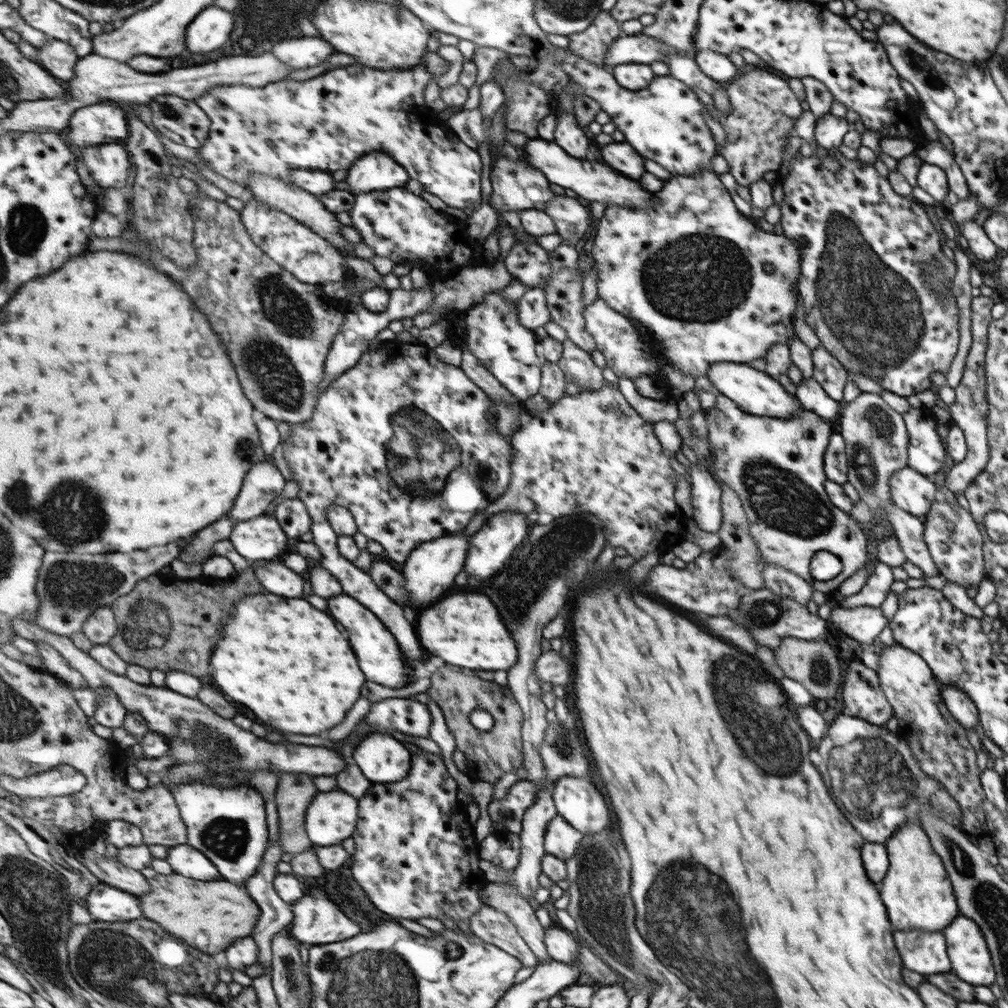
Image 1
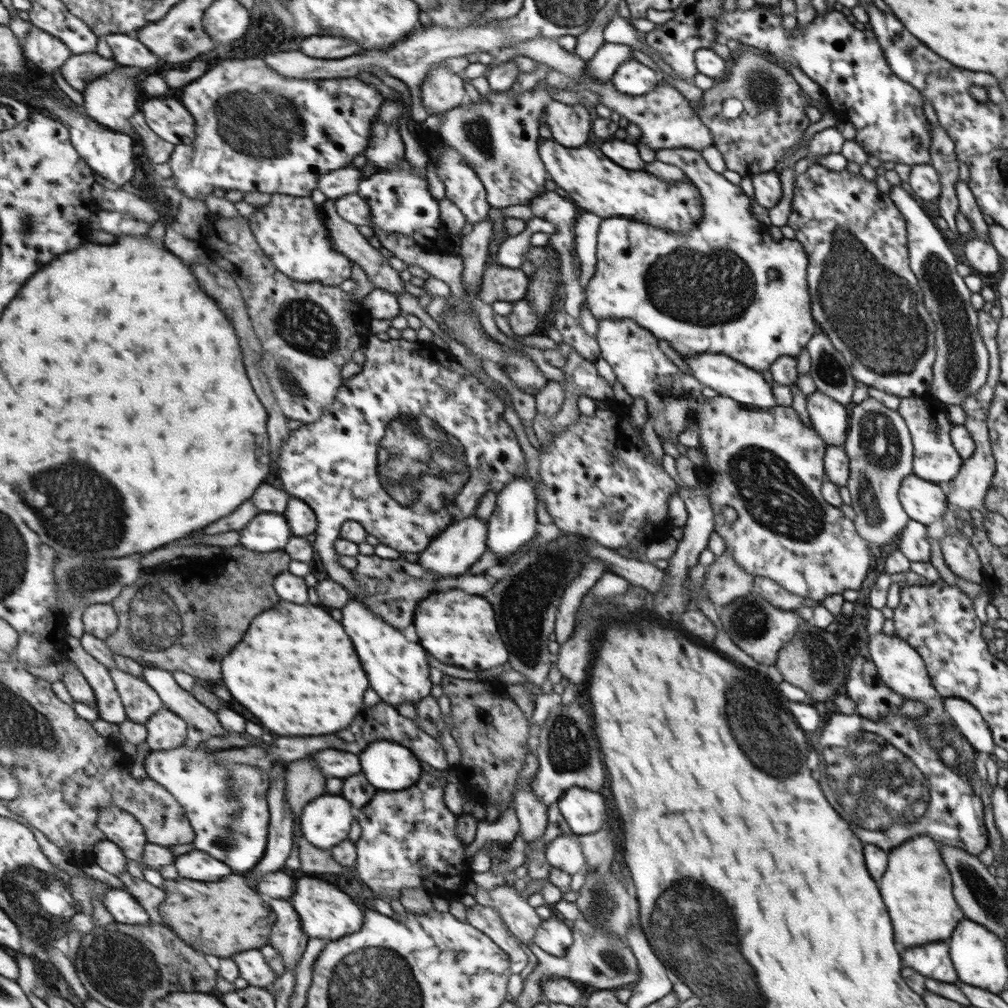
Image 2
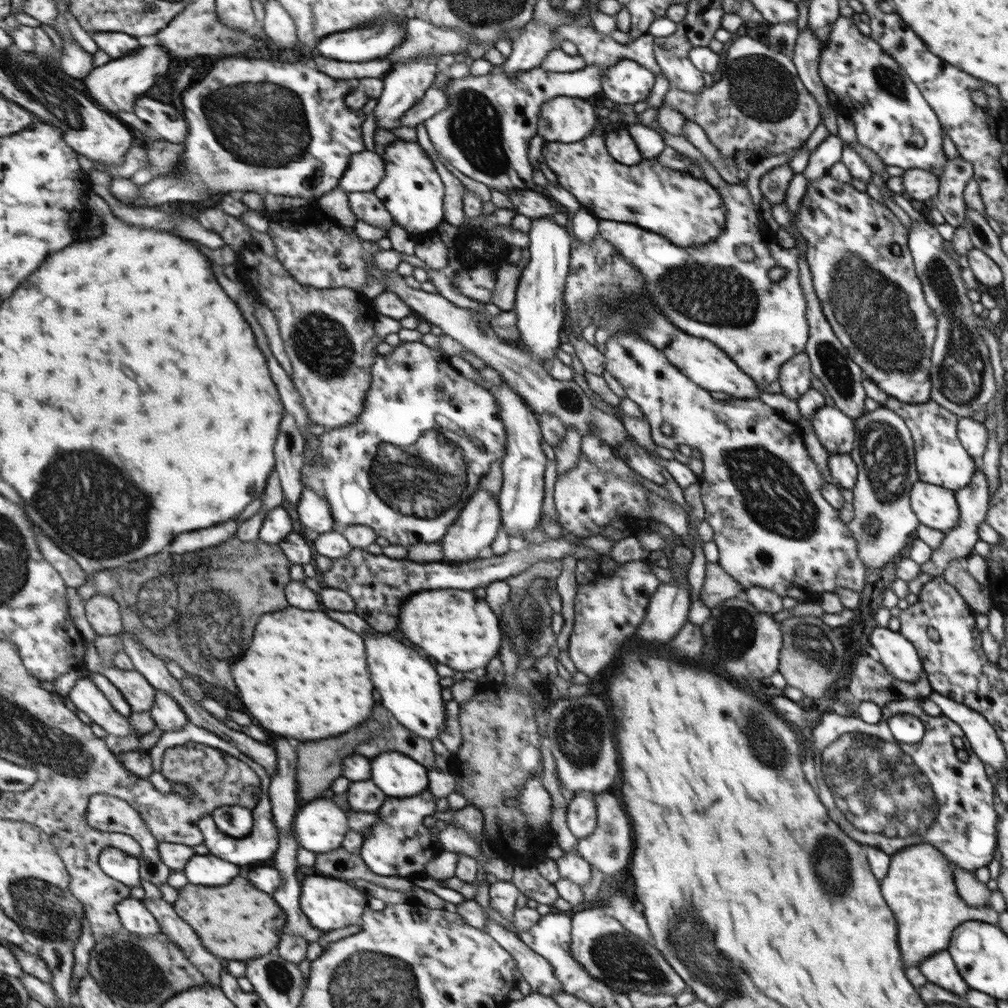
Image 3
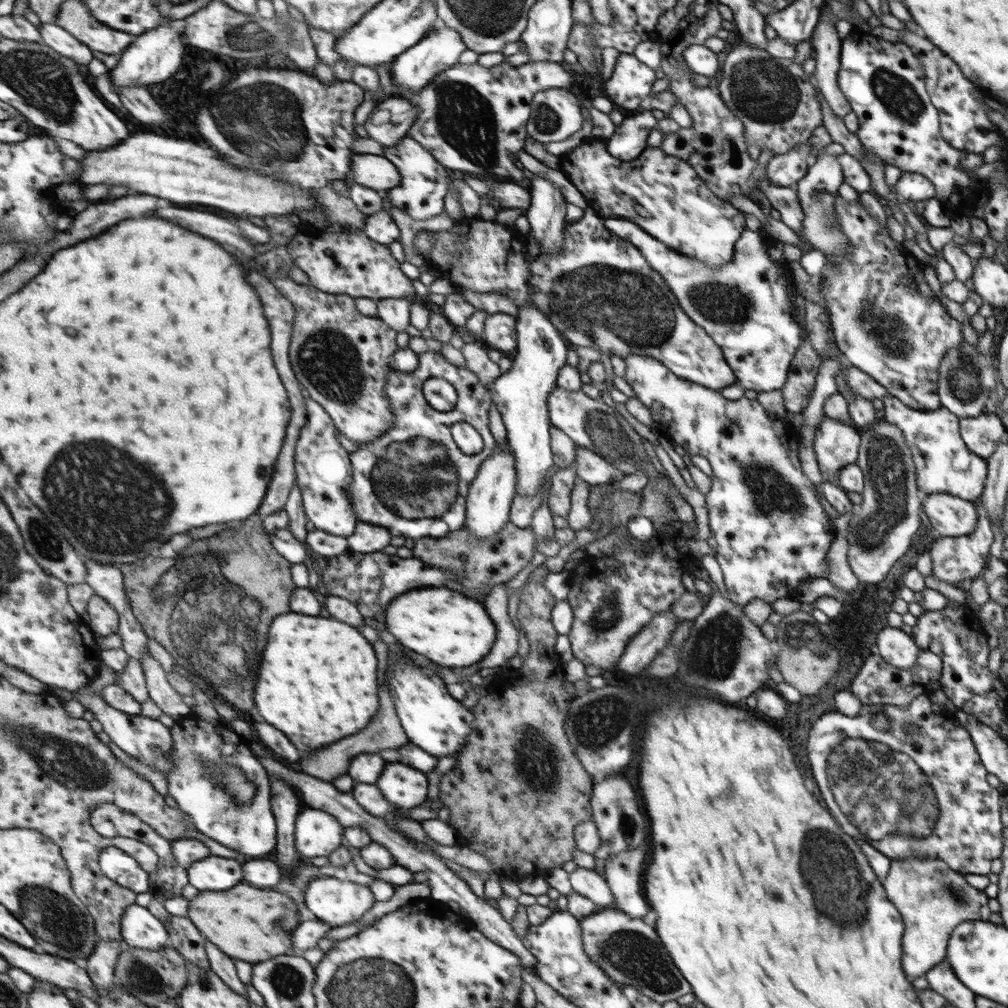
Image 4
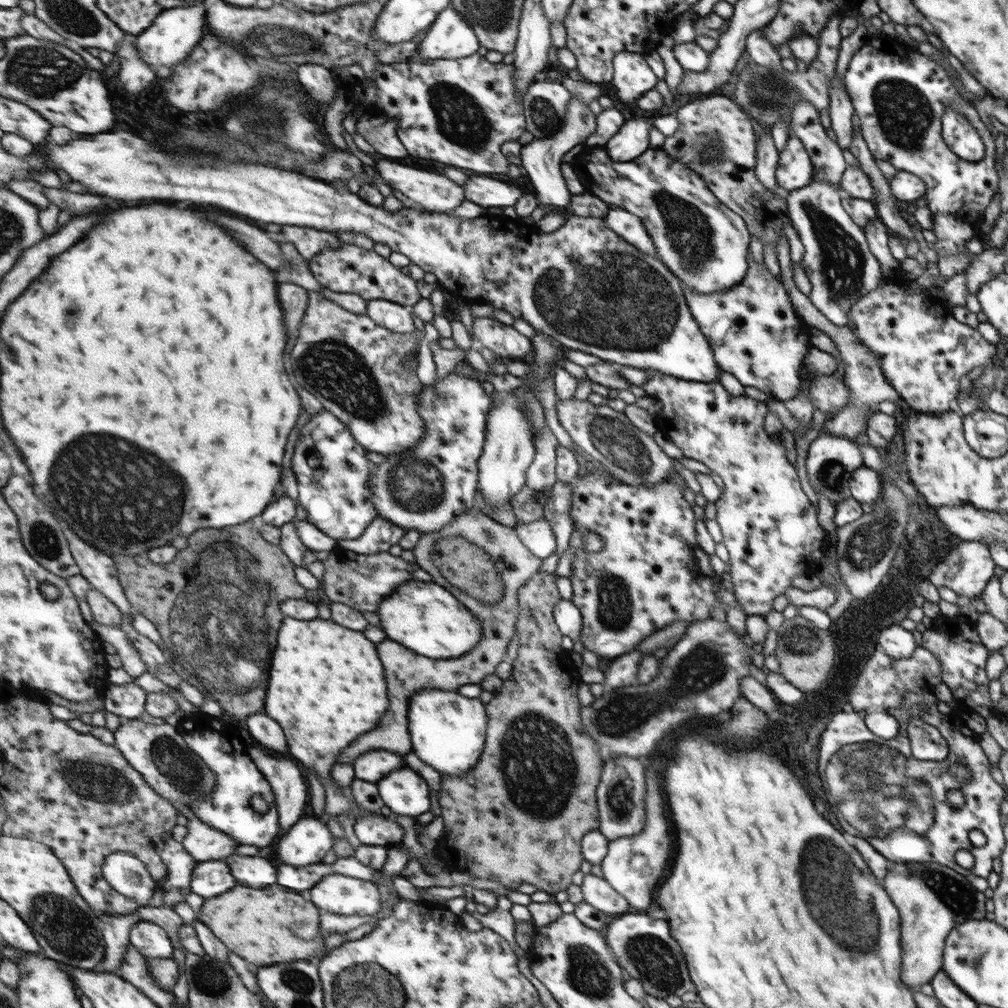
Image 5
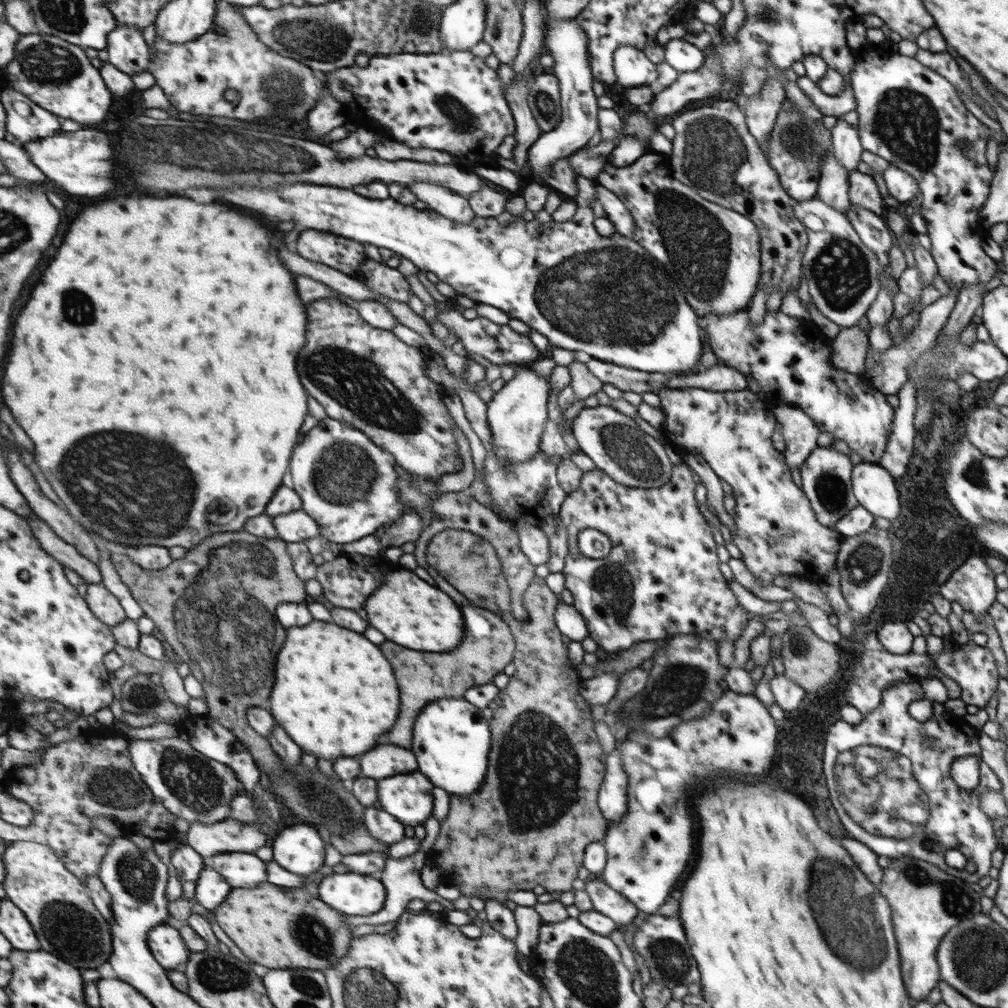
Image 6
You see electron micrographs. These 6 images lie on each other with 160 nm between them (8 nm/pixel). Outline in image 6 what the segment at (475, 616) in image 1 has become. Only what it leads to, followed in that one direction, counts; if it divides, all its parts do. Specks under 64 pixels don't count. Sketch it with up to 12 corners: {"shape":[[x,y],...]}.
{"shape":[[411,570],[385,576],[367,600],[389,640],[449,652],[461,608]]}

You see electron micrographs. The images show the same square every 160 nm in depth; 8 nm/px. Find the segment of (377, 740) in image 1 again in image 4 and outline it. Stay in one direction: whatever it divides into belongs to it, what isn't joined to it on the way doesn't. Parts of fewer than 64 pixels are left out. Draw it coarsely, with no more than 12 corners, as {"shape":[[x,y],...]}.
{"shape":[[389,764],[377,786],[394,808],[423,808],[429,778]]}

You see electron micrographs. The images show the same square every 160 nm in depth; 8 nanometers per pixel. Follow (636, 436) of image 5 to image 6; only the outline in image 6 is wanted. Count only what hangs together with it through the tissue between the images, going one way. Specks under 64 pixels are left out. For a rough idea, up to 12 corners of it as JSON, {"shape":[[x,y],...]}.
{"shape":[[610,406],[571,422],[578,450],[618,483],[657,488],[673,451]]}

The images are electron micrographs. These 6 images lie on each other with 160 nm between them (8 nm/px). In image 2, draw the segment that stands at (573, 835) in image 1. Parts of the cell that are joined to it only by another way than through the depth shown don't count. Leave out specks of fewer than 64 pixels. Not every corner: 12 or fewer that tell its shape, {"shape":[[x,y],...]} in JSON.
{"shape":[[571,835],[546,845],[547,864],[569,875],[582,872],[585,860]]}

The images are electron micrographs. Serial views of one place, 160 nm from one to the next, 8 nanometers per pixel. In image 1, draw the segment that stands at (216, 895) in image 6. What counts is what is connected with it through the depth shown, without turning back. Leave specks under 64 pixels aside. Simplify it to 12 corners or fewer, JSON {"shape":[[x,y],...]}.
{"shape":[[170,847],[166,860],[177,874],[197,880],[221,878],[197,847]]}

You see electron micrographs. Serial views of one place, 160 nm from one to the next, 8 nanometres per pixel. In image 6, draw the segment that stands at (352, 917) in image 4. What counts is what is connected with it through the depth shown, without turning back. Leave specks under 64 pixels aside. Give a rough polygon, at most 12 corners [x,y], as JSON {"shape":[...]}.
{"shape":[[374,875],[325,876],[321,898],[335,910],[368,917],[388,890]]}

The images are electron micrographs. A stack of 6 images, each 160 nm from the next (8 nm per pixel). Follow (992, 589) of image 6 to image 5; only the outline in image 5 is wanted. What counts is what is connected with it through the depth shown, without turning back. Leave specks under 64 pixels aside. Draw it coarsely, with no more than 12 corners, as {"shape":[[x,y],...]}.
{"shape":[[961,541],[928,581],[962,601],[994,575],[989,546]]}

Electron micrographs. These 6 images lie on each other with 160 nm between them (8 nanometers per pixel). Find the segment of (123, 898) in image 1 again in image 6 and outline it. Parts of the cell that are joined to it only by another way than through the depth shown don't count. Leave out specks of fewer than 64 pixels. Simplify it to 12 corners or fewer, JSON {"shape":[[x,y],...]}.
{"shape":[[179,925],[150,930],[148,943],[166,969],[191,957]]}

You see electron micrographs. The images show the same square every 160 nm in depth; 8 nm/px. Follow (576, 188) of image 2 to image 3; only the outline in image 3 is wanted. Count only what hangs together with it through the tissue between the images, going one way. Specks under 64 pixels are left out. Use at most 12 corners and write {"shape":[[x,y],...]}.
{"shape":[[600,133],[541,154],[598,219],[681,248],[716,240],[728,210],[703,178],[631,166]]}

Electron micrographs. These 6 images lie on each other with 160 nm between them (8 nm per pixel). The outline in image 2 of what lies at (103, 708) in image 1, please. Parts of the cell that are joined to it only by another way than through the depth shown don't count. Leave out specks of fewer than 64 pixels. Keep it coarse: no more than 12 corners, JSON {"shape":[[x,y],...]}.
{"shape":[[68,635],[71,658],[96,692],[99,717],[128,714],[110,670]]}

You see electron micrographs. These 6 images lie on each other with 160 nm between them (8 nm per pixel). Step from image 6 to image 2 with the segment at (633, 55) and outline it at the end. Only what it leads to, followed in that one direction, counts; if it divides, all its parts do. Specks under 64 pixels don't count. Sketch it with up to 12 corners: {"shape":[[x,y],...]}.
{"shape":[[633,59],[610,82],[619,94],[651,93],[656,72]]}

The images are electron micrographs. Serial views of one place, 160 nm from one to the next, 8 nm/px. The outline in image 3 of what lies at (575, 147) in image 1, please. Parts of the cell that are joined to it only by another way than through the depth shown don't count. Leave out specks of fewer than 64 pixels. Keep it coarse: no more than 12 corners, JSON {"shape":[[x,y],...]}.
{"shape":[[556,96],[540,106],[546,142],[584,139],[595,112],[585,100]]}

